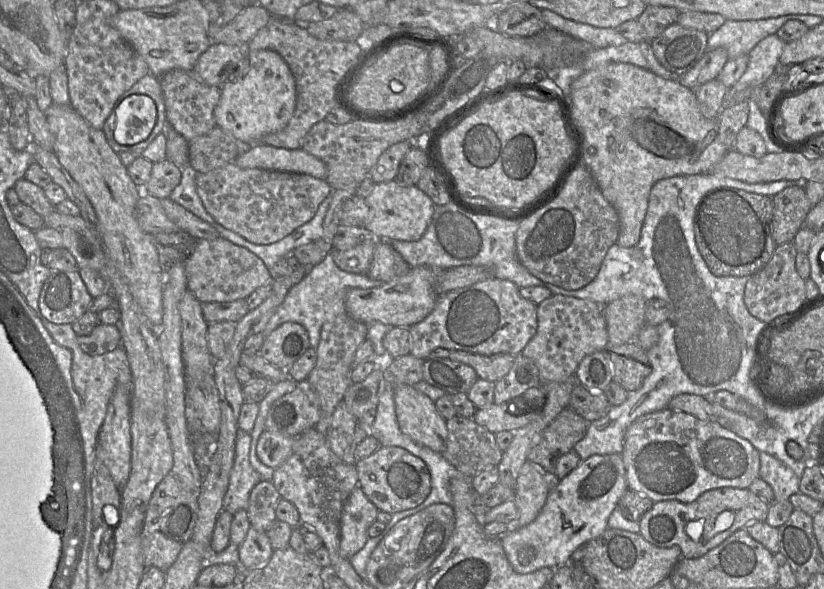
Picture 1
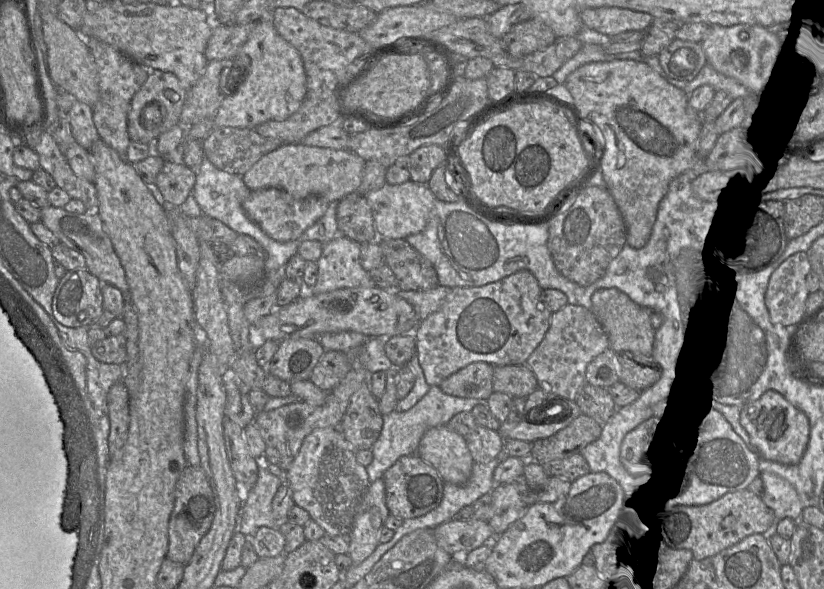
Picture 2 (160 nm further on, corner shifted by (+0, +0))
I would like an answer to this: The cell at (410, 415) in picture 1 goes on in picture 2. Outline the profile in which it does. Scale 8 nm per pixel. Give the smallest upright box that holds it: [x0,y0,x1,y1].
[416,424,475,485]

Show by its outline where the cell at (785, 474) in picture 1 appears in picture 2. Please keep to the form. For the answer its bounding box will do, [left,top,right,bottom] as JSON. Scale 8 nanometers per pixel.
[759,472,804,519]

